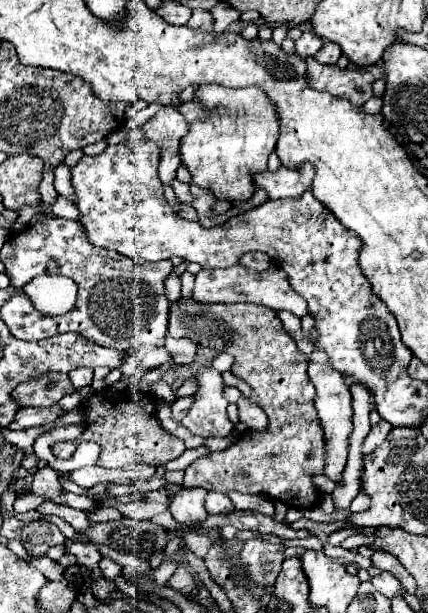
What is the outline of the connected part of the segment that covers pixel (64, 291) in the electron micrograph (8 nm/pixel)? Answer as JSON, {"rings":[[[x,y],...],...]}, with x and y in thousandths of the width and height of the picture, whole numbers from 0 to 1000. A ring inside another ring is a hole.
{"rings":[[[86,450],[58,476],[82,506],[100,515],[147,515],[157,512],[180,493],[180,463],[152,450]]]}

